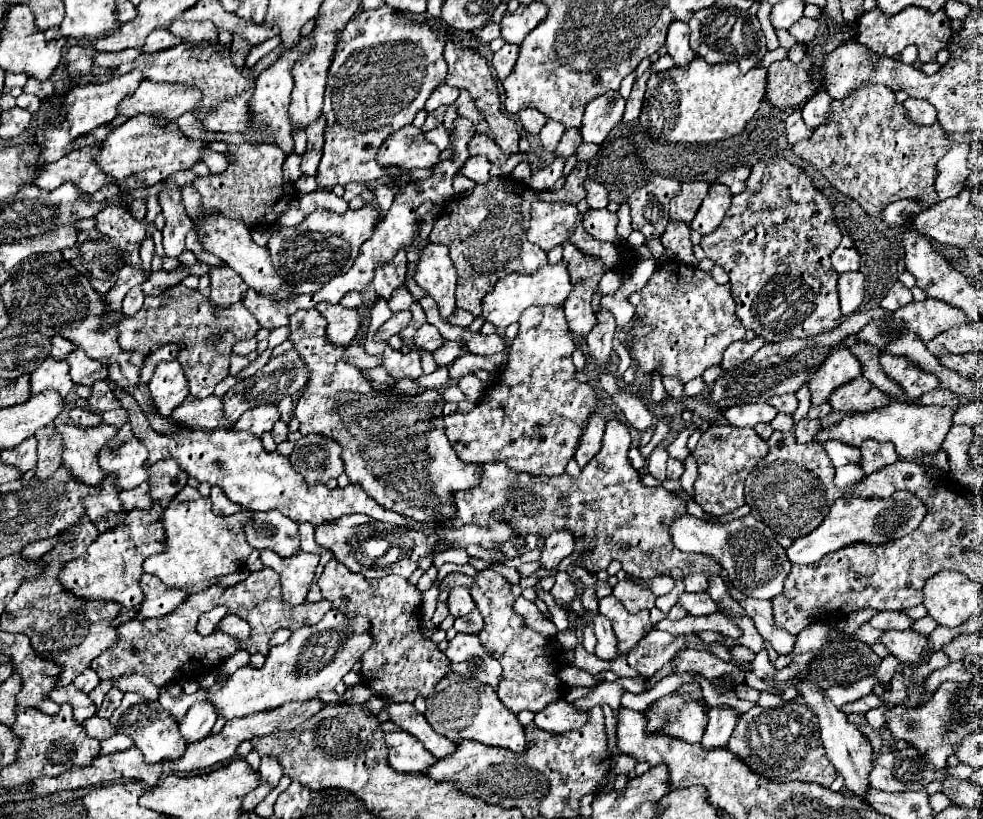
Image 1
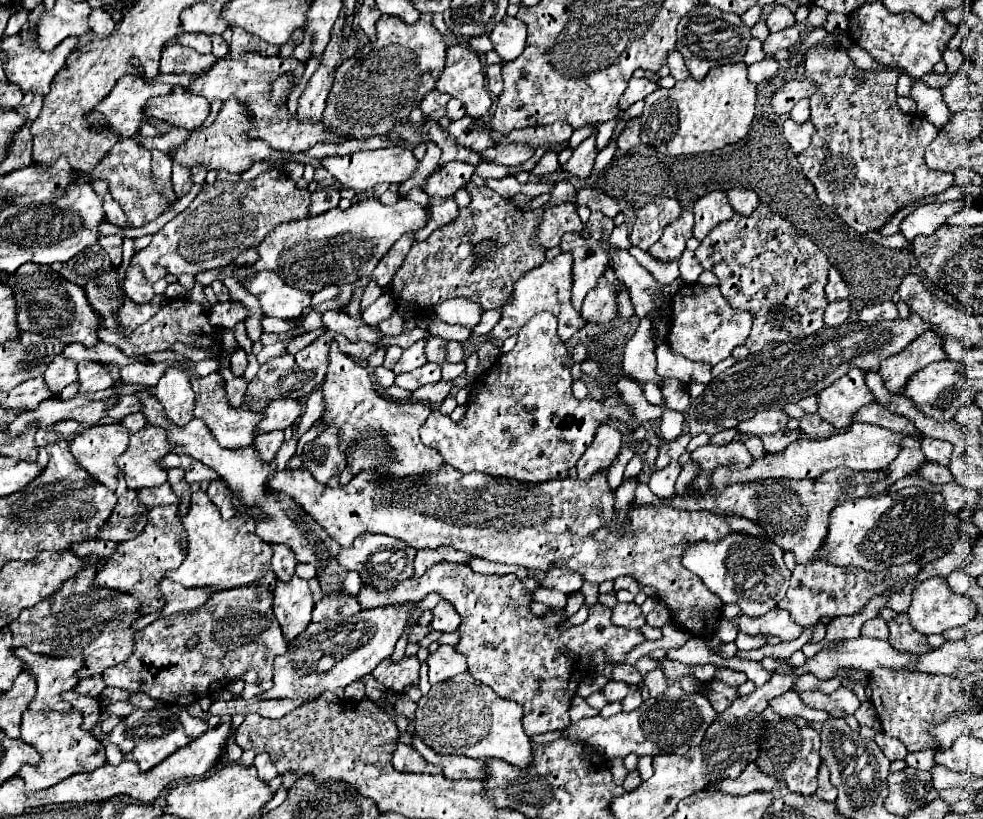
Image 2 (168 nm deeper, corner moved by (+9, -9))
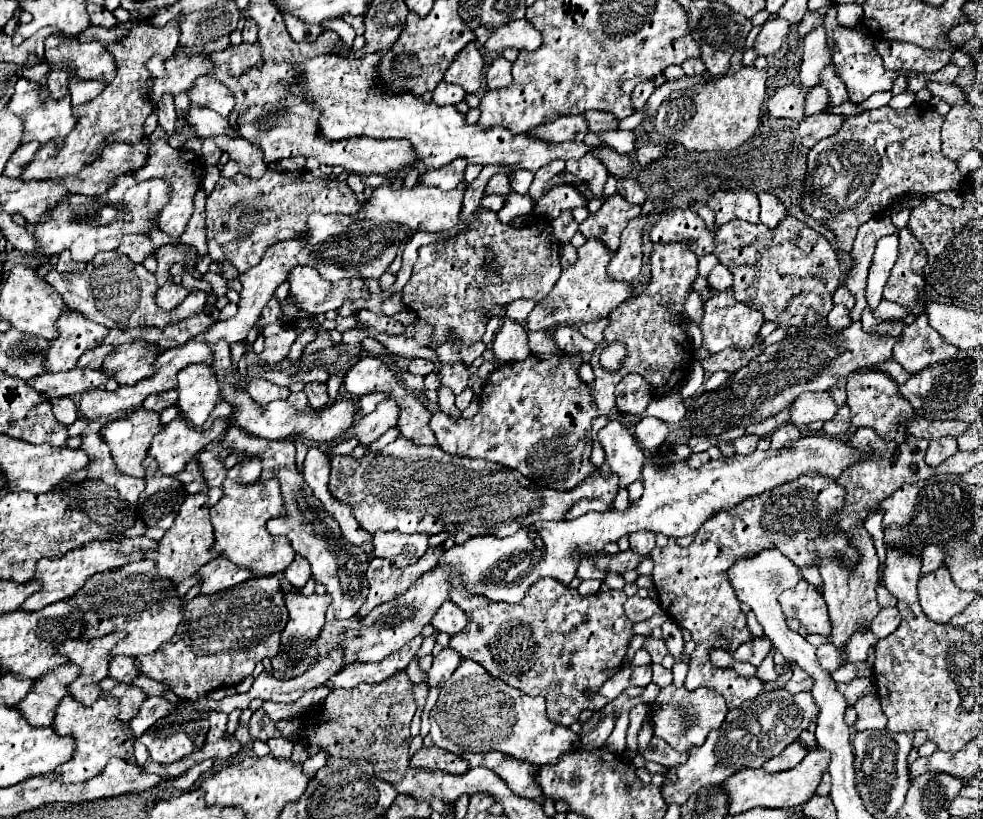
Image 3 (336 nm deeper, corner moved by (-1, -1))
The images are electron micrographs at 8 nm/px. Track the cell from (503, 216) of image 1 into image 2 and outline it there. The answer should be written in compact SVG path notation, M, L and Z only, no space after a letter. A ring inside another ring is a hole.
M467 182L465 190L471 196L469 206L459 210L453 222L437 228L427 240L413 242L409 258L405 258L401 270L397 270L391 282L391 292L395 302L415 302L417 308L421 308L425 304L439 304L449 298L467 298L479 304L485 312L497 310L501 304L507 302L513 282L521 278L525 272L545 262L545 248L535 246L535 242L531 242L533 230L541 220L543 208L521 210L513 200L499 196L495 190L487 186L477 188L473 182Z

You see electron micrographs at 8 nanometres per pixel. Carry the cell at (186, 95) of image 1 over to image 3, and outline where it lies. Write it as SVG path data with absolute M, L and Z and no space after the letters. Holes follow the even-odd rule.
M203 76L195 82L195 86L189 90L189 98L199 106L215 110L223 118L227 118L235 108L233 92L225 84L209 76Z

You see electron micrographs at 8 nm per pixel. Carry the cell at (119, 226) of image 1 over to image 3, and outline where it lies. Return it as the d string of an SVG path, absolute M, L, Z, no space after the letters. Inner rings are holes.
M127 234L127 238L121 242L117 252L129 256L129 260L135 262L135 264L143 264L145 258L155 256L157 248L151 244L149 238L143 238L143 236L137 236L137 234Z

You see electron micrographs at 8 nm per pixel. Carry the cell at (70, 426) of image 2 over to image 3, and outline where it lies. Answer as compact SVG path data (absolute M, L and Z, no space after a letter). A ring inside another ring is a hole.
M53 396L53 398L49 398L49 402L53 404L53 414L55 414L55 418L59 418L59 422L73 424L79 418L79 410L71 398Z

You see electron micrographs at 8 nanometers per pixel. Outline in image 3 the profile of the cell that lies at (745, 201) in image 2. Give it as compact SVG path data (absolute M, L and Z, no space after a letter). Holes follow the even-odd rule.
M761 192L759 194L759 202L761 202L761 222L765 226L775 228L775 226L779 226L785 220L787 210L785 210L785 206L773 194Z

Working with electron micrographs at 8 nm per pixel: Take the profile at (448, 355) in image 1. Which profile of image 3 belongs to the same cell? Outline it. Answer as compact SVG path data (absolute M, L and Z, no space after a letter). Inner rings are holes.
M515 300L507 306L507 316L515 322L523 322L535 306L537 306L537 302L533 302L533 300Z

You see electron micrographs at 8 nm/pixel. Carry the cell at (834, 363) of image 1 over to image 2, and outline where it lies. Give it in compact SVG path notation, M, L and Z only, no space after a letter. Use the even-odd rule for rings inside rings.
M853 368L817 394L817 414L835 428L849 428L851 414L873 400L873 394L863 382L863 372Z

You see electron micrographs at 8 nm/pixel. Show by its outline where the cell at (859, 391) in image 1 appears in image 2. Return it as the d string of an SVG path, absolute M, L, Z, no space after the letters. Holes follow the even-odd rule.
M869 402L863 408L859 408L853 414L853 420L855 422L869 422L869 424L877 424L877 426L883 426L883 428L889 428L889 430L897 430L897 432L921 436L921 432L915 430L915 426L907 418L901 418L901 416L889 412L879 402Z

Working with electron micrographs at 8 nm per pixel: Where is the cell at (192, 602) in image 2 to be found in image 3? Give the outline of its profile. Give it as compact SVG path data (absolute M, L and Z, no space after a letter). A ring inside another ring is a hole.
M215 558L209 562L209 566L203 566L203 570L199 570L201 576L201 594L213 594L225 588L231 588L235 584L241 584L245 580L255 578L255 574L247 568L235 566L233 562L229 562L227 558Z

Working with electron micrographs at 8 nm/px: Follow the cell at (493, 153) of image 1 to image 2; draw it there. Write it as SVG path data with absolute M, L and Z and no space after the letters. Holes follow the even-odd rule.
M509 144L509 146L491 146L481 152L481 158L485 162L503 164L503 166L517 166L525 160L529 160L533 150L525 144Z

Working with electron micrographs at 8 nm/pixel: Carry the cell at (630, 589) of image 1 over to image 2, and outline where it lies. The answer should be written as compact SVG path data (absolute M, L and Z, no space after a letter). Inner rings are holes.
M615 604L611 622L623 628L641 628L645 624L645 614L637 604Z

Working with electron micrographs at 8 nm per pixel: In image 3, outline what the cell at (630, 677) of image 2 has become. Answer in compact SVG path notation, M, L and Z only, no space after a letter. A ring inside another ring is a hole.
M655 664L655 666L653 666L653 682L655 682L657 686L661 686L661 688L669 686L669 684L673 682L673 674L671 674L671 670L663 668L661 664Z

